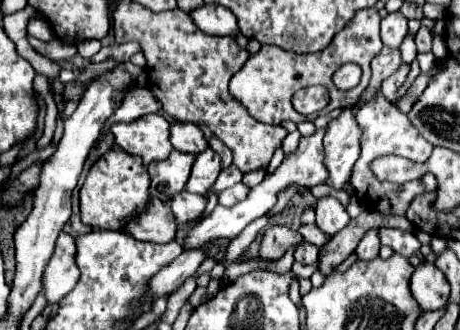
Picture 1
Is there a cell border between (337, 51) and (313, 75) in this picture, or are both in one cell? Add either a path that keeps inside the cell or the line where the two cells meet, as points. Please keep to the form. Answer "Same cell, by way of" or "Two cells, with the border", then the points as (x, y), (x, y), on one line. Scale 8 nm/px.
Same cell, by way of (323, 70)

